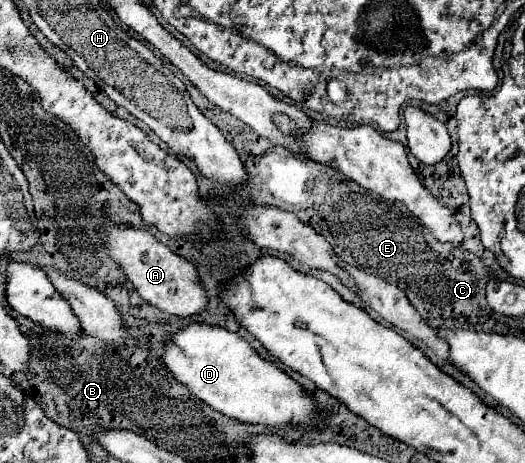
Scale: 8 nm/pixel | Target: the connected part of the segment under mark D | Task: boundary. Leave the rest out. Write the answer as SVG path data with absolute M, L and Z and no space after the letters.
M191 322L173 332L163 348L163 364L167 364L167 370L171 370L175 380L183 382L183 386L187 386L199 400L229 418L251 424L283 426L291 422L309 424L317 416L315 402L295 380L263 360L237 334L231 334L221 326Z

